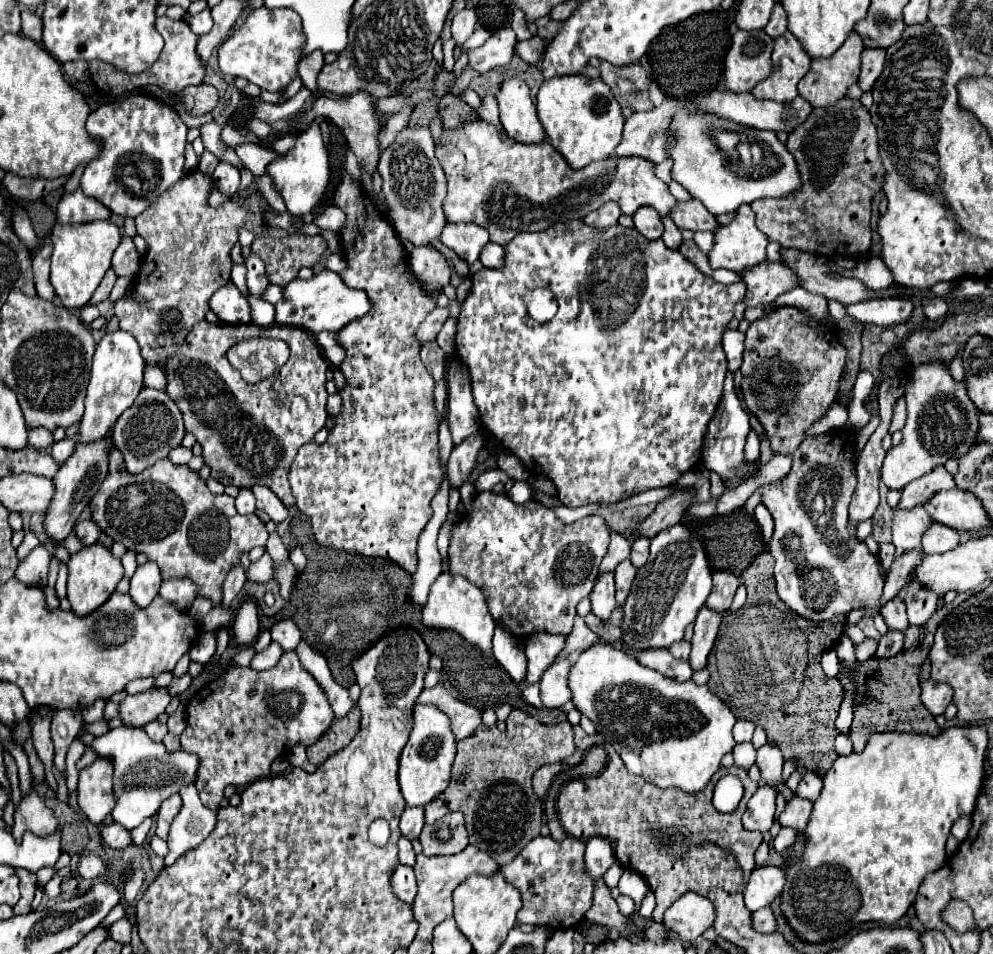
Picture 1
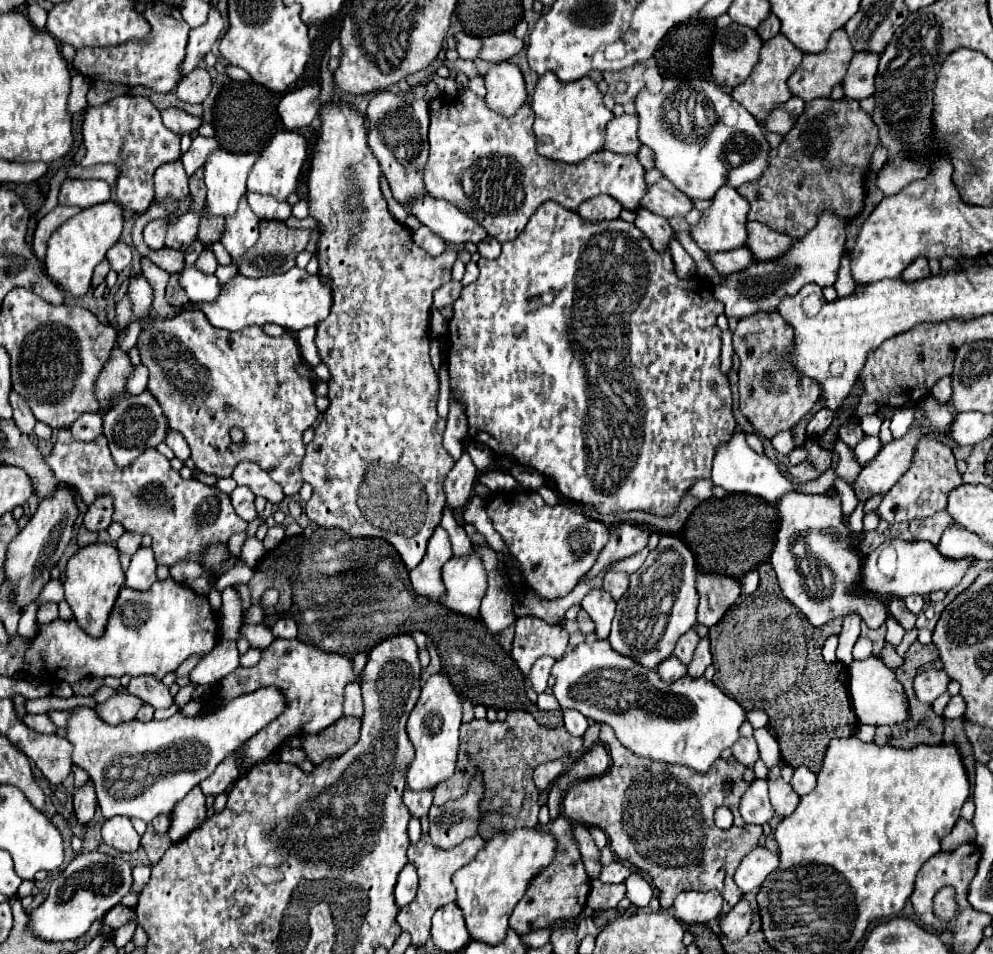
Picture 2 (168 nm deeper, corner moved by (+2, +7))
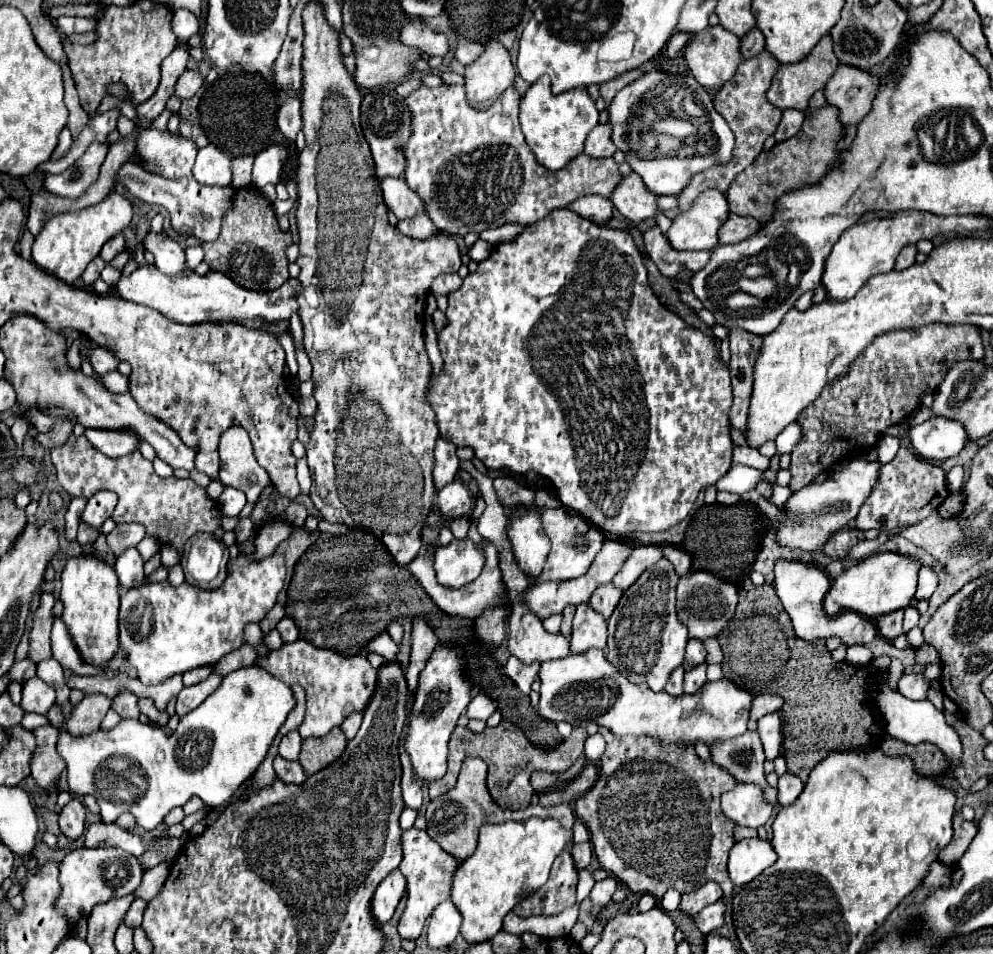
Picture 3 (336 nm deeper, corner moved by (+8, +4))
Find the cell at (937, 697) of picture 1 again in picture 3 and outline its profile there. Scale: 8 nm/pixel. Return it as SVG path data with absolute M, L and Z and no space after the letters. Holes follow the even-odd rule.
M920 672L904 674L900 678L900 684L898 684L900 694L906 696L906 698L910 698L910 700L924 700L928 688L930 688L930 684L928 684L928 680Z

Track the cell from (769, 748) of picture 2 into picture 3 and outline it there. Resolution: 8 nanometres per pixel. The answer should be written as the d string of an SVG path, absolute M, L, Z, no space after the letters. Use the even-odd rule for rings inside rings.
M780 712L766 714L758 720L758 734L764 744L766 760L774 760L782 754L782 718Z

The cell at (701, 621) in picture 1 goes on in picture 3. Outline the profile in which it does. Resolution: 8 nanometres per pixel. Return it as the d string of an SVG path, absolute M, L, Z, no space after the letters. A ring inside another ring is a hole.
M700 664L700 666L686 672L686 676L684 676L684 692L686 694L700 692L700 688L704 688L706 682L708 682L706 680L706 664Z

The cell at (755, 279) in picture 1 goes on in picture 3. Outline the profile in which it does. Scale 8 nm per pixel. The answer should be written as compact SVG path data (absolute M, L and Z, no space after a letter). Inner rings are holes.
M652 226L644 232L644 246L646 246L652 262L662 272L662 276L668 276L668 278L674 278L678 272L684 272L684 270L698 272L710 258L710 252L672 250L666 236L660 232L658 226Z

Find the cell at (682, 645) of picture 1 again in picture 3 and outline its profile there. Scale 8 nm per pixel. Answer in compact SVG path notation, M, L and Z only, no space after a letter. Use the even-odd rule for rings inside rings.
M688 640L682 668L684 668L684 670L696 668L696 666L700 666L700 664L706 662L706 656L708 656L708 652L706 652L706 648L704 648L704 644L702 644L700 640Z

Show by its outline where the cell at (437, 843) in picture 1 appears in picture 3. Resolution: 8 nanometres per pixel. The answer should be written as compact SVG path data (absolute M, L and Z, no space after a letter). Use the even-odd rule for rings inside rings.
M466 758L464 762L462 762L462 770L460 770L460 776L458 776L458 784L450 790L450 792L446 792L446 794L442 794L442 796L438 796L438 798L434 798L434 800L430 800L430 804L428 804L428 808L426 808L426 824L428 824L428 834L440 844L440 848L444 850L444 852L448 852L448 854L452 854L452 856L456 856L456 858L460 858L460 860L464 860L464 858L468 858L472 852L474 852L474 848L476 848L476 838L478 838L478 828L482 826L482 824L488 824L488 822L494 822L494 824L498 824L498 822L506 822L506 820L514 820L514 822L522 822L522 820L528 820L528 818L532 818L532 816L536 816L536 818L558 818L560 822L562 822L562 826L566 826L566 828L572 828L572 824L574 824L574 812L572 812L572 808L570 808L570 804L558 804L558 806L550 806L550 808L544 808L544 806L528 806L528 808L522 808L522 810L504 810L504 808L500 808L494 800L492 800L492 796L488 794L488 788L486 788L486 764L484 764L484 760L480 760L480 758Z

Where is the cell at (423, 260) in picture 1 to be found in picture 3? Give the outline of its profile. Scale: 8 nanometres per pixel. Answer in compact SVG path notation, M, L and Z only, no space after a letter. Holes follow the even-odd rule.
M424 214L424 216L418 216L418 218L412 218L412 220L400 220L398 222L398 230L410 238L428 238L436 232L436 226L432 224L432 220Z

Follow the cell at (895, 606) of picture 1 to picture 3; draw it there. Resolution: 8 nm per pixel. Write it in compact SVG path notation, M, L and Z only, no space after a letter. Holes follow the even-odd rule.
M896 610L896 612L890 612L890 614L878 616L874 620L876 628L878 628L878 634L886 640L898 638L902 634L902 616L904 616L904 610Z

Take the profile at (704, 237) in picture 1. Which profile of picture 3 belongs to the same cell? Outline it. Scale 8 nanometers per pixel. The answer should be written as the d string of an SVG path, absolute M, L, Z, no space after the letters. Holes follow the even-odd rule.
M760 52L758 56L750 58L750 60L744 60L734 78L728 80L714 96L714 108L724 116L724 120L728 122L730 130L734 132L734 138L736 138L736 144L734 144L734 152L732 152L732 160L728 164L716 164L704 172L698 172L696 176L692 176L692 180L688 182L688 188L684 188L684 192L680 192L678 196L678 208L680 210L688 210L694 202L694 198L706 190L706 188L716 188L718 192L726 192L730 182L734 180L736 174L740 174L746 166L750 166L756 156L762 152L762 146L764 146L764 140L776 132L778 128L778 122L782 118L782 112L778 108L774 108L772 104L768 104L766 100L766 90L772 82L772 76L776 72L780 64L768 56L768 52Z

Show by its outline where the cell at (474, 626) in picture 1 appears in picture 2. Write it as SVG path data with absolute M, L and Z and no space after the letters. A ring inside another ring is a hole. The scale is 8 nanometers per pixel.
M452 557L442 567L444 597L440 603L450 611L478 617L480 603L486 595L486 571L480 557Z

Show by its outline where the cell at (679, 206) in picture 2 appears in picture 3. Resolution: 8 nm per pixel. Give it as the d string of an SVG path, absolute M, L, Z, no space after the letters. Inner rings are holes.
M634 172L620 178L620 184L612 190L610 200L614 208L630 222L654 218L658 212L656 196L644 186L640 176L636 176Z

